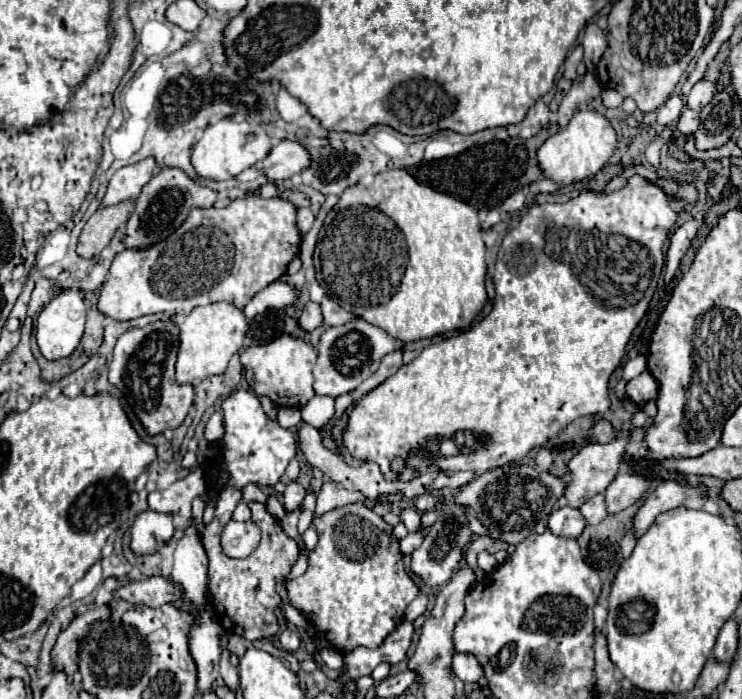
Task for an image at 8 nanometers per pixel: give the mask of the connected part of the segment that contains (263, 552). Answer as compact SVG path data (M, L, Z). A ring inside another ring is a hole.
M226 486L218 492L214 520L210 524L206 524L202 544L208 554L208 593L218 622L224 626L224 630L238 634L252 642L252 640L260 640L260 638L272 638L278 632L278 620L276 620L274 608L280 604L280 596L276 594L276 582L290 574L290 568L294 566L294 562L300 554L300 548L298 548L296 540L292 540L290 536L284 534L278 518L268 514L266 504L248 502L248 508L252 510L252 520L262 530L260 546L244 560L228 558L222 552L220 534L222 534L224 526L230 522L232 512L238 506L240 498L242 498L242 492L236 490L234 486Z

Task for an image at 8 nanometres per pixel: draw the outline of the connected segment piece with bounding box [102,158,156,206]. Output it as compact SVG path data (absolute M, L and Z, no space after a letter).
M146 158L136 164L120 168L108 182L108 190L102 198L102 206L114 206L122 200L136 200L138 194L142 192L142 186L150 180L154 168L156 168L154 158Z

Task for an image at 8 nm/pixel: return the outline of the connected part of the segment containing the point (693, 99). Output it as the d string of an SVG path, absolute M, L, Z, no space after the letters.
M700 80L692 88L692 92L686 96L686 106L698 112L698 110L702 110L712 100L714 94L716 94L716 86L712 82L708 82L708 80Z

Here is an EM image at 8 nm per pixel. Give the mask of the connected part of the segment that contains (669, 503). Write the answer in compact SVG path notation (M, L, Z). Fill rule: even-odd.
M664 480L640 506L640 510L634 516L632 528L640 528L640 532L646 532L658 514L678 506L684 506L688 510L700 510L702 504L704 504L704 492L700 488L682 486L676 480Z

